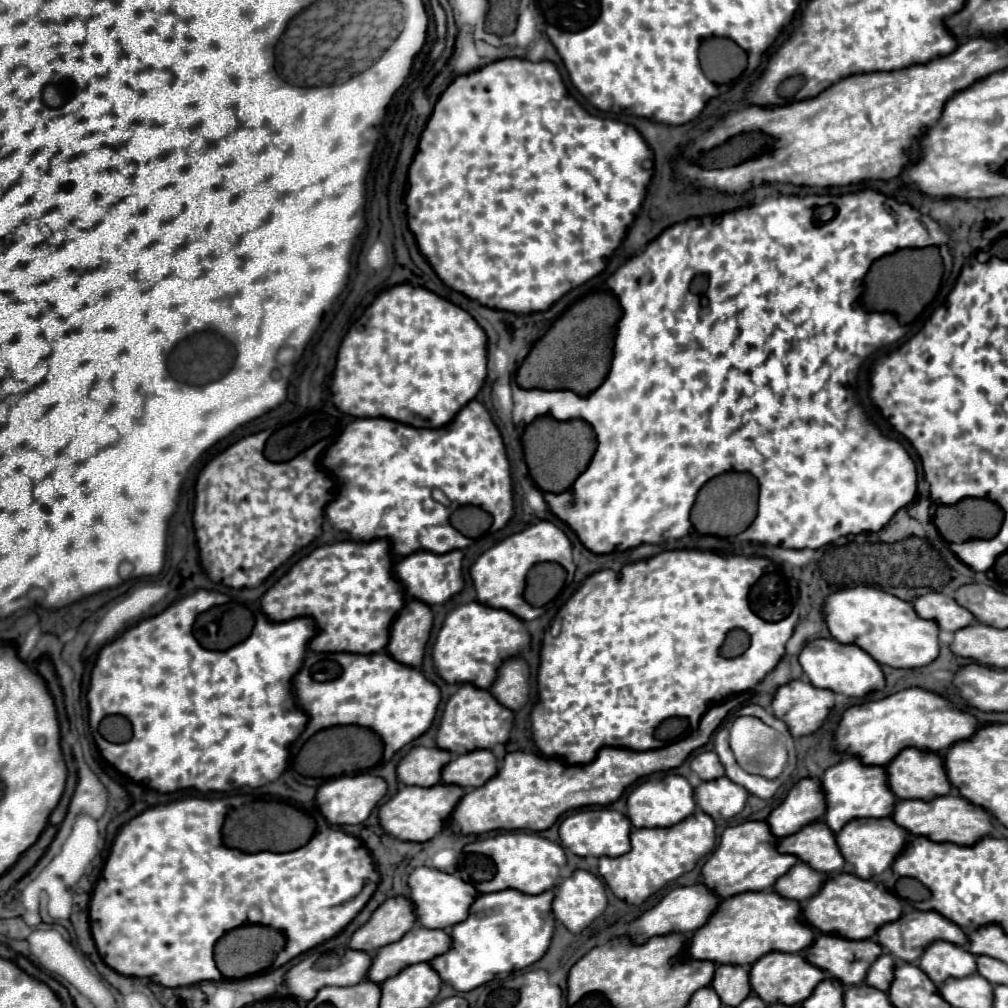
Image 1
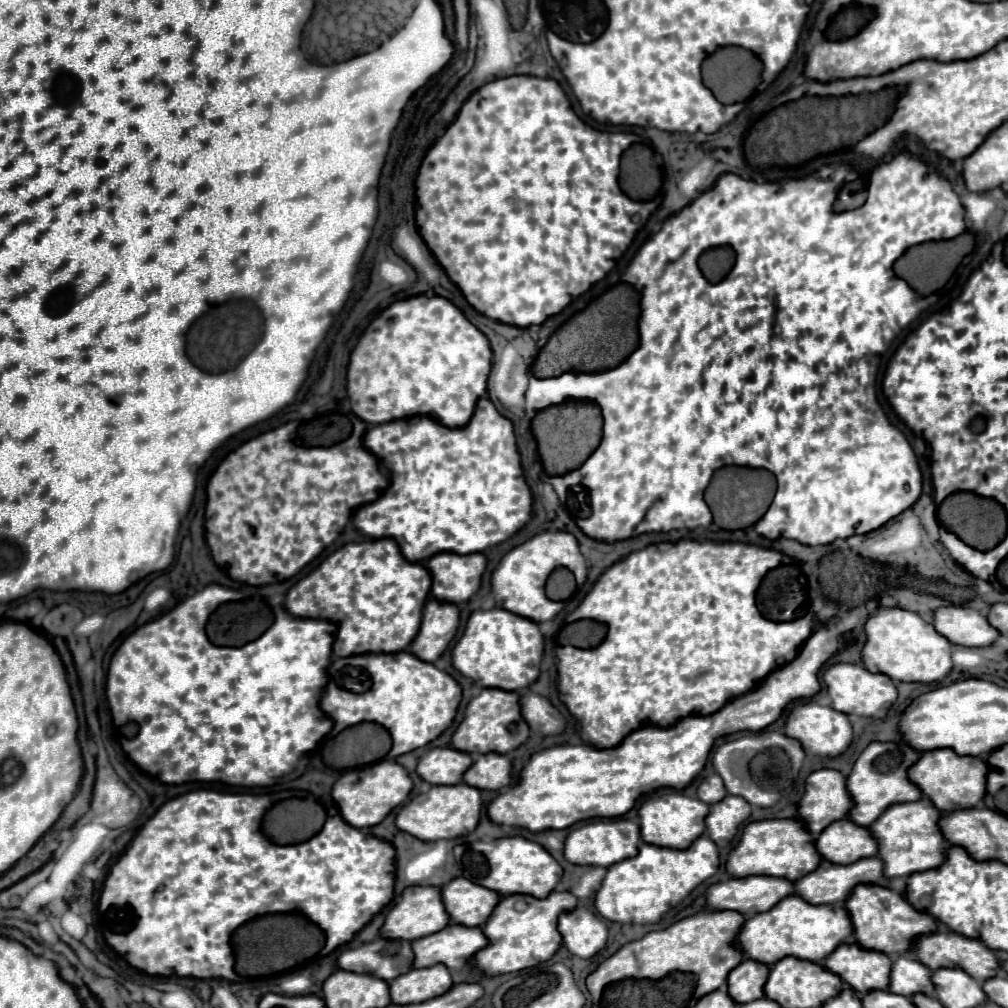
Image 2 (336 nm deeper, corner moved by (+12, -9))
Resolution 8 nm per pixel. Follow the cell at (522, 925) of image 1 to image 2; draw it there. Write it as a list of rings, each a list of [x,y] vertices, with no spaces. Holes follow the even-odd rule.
[[[552,891],[546,899],[534,899],[530,895],[502,897],[500,903],[494,907],[492,915],[488,917],[486,925],[482,927],[488,945],[470,959],[470,965],[480,969],[484,975],[494,977],[522,971],[542,961],[548,961],[562,943],[562,937],[558,935],[556,929],[558,915],[564,911],[572,911],[574,907],[576,897],[572,893],[558,893],[558,891]]]

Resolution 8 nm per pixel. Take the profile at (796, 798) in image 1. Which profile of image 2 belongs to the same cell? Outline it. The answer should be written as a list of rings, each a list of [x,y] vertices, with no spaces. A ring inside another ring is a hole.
[[[820,769],[808,775],[806,789],[798,801],[798,819],[818,837],[824,827],[844,819],[850,811],[850,795],[842,787],[842,773],[834,769]]]

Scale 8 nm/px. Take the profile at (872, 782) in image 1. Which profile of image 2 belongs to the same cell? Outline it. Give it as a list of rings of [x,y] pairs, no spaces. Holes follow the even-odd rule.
[[[890,741],[890,743],[870,743],[860,757],[856,759],[850,775],[846,777],[846,789],[854,801],[848,819],[860,827],[870,827],[882,811],[886,811],[894,803],[908,803],[908,801],[918,801],[922,797],[920,789],[910,783],[908,779],[908,767],[918,761],[920,753],[914,751],[910,745],[904,741]]]

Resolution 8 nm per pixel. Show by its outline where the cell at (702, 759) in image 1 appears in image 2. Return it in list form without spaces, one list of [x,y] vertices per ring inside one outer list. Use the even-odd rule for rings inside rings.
[[[718,773],[708,775],[700,785],[698,785],[698,799],[704,803],[718,803],[718,799],[726,797],[726,789],[722,783],[722,777]]]

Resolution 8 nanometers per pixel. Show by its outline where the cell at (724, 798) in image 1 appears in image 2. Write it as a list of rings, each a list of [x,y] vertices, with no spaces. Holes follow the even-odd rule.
[[[726,795],[722,801],[710,805],[710,813],[706,817],[706,831],[708,837],[718,845],[726,847],[742,821],[746,821],[750,815],[750,805],[736,795]]]

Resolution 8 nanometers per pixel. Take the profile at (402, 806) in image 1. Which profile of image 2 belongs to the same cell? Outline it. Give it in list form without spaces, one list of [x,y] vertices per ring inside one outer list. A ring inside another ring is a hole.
[[[466,783],[458,785],[436,785],[428,793],[416,795],[410,803],[402,805],[396,815],[396,827],[404,833],[414,835],[420,841],[438,841],[438,839],[456,839],[468,835],[476,829],[480,821],[480,791]]]

